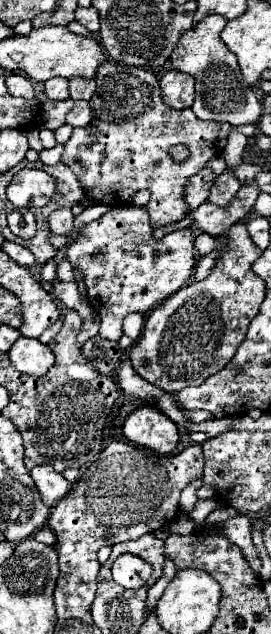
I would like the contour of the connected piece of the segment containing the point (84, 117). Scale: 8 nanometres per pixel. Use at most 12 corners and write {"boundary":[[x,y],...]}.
{"boundary":[[78,101],[68,113],[66,123],[80,127],[90,121],[90,107]]}

